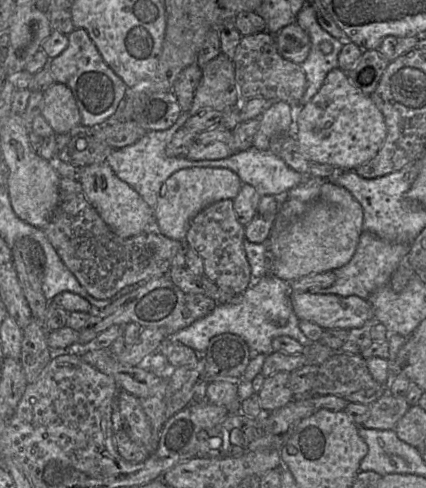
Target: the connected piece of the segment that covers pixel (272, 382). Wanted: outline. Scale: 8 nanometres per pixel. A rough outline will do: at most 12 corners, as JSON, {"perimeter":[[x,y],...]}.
{"perimeter":[[289,373],[265,377],[256,396],[263,411],[274,411],[295,399]]}

